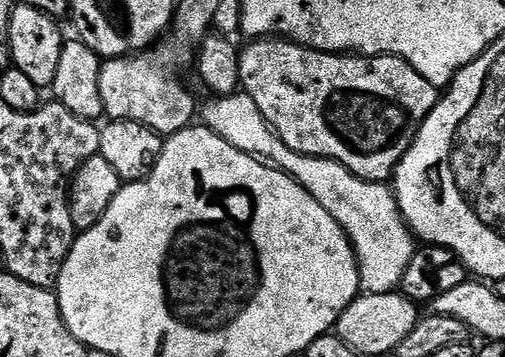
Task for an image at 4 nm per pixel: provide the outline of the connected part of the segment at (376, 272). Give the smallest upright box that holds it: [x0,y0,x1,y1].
[201,90,417,294]

